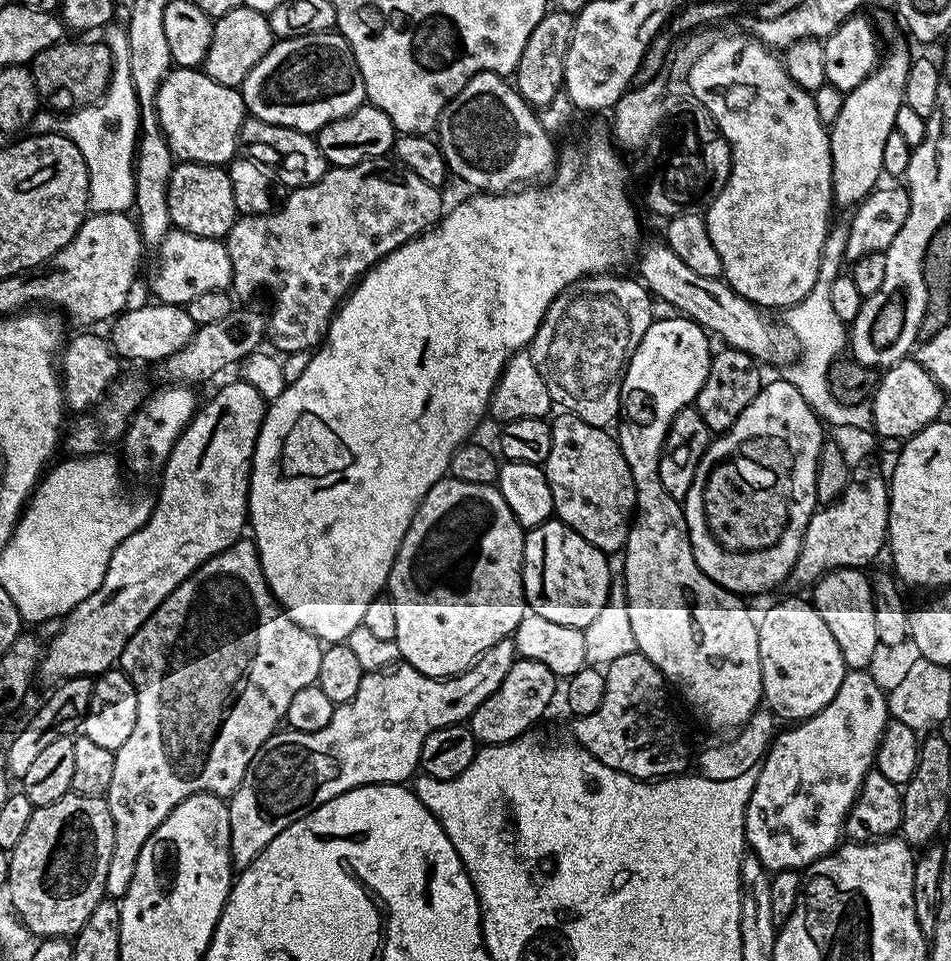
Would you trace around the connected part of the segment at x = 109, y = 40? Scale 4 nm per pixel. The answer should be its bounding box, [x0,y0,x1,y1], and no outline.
[28,22,140,213]

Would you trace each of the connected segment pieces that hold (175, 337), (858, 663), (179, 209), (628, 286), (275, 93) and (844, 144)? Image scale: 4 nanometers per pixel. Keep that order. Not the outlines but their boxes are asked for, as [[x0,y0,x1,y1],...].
[[110,302,198,362],[811,568,881,669],[168,160,238,240],[530,274,653,429],[242,31,365,134],[828,40,914,210]]

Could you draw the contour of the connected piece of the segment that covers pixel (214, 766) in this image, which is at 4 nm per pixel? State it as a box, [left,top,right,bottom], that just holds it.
[104,538,323,897]

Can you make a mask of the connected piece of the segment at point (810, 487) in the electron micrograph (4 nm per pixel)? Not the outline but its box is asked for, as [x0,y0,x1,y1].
[682,378,826,594]

